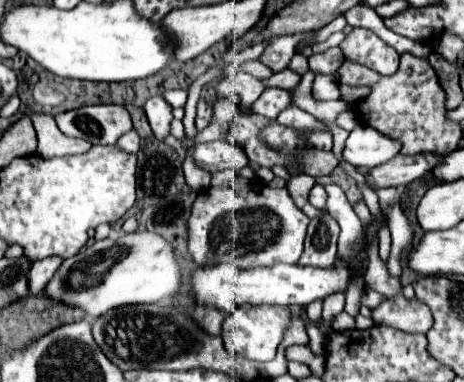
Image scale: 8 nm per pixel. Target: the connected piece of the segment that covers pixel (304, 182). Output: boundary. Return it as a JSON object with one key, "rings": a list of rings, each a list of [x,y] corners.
{"rings":[[[296,175],[296,177],[290,177],[290,181],[286,183],[286,189],[290,191],[294,203],[298,205],[298,209],[302,209],[310,219],[320,215],[318,209],[314,209],[310,203],[308,203],[308,193],[310,189],[314,187],[316,179],[310,177],[310,175]]]}

